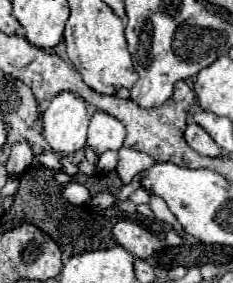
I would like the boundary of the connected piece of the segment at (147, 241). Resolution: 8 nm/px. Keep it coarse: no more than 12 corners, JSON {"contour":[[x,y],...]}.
{"contour":[[130,220],[118,222],[112,234],[118,246],[148,260],[160,240]]}

